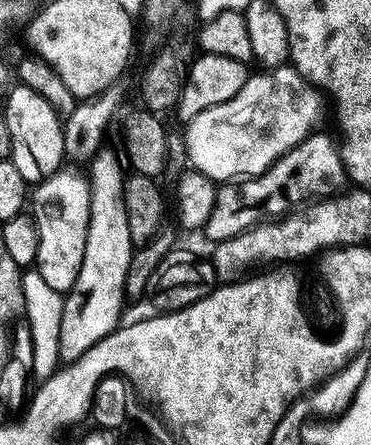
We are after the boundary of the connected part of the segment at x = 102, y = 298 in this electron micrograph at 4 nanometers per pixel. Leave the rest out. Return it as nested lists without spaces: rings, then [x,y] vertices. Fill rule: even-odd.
[[[103,148],[88,166],[90,219],[87,243],[79,275],[76,276],[75,283],[65,291],[60,320],[58,356],[66,364],[84,356],[88,348],[107,338],[123,321],[122,302],[124,303],[126,298],[125,276],[136,247],[129,238],[128,212],[122,199],[124,173],[122,174],[123,163],[120,158],[119,162],[109,148]]]

